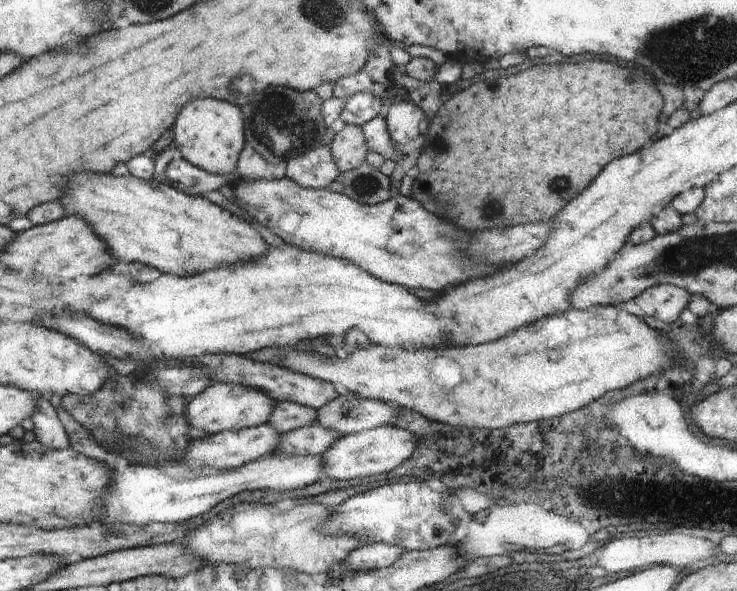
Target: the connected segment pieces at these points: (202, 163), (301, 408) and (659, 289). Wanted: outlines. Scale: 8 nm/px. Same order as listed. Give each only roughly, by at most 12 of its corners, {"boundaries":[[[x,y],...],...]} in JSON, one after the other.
{"boundaries":[[[192,100],[174,128],[177,148],[207,173],[236,177],[243,110]],[[279,401],[268,424],[283,434],[316,422],[316,409]],[[659,284],[634,298],[643,316],[674,322],[692,295]]]}

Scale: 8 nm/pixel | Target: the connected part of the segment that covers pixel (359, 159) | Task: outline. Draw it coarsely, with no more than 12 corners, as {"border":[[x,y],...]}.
{"border":[[338,123],[331,155],[341,173],[366,162],[361,127]]}

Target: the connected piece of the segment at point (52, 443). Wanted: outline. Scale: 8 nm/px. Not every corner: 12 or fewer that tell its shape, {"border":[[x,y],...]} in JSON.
{"border":[[49,396],[32,416],[37,440],[51,449],[71,447]]}

